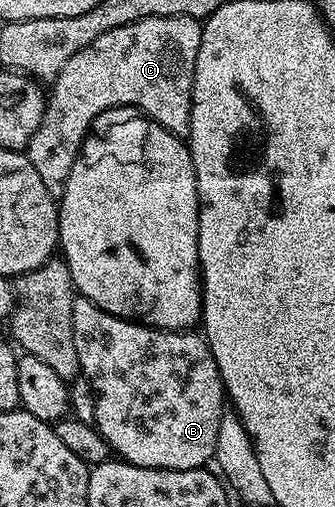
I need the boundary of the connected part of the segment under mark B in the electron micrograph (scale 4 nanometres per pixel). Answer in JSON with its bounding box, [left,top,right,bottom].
[73,297,225,471]

